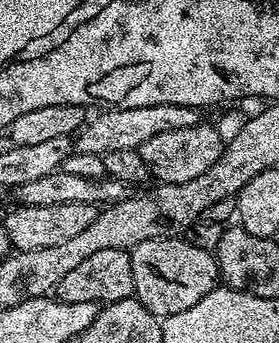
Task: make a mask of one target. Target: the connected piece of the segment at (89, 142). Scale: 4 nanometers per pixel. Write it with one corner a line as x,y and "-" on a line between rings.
160,104
159,106
135,106
134,108
109,108
101,110
97,117
90,119
75,140
76,151
106,156
111,150
141,149
143,142
170,130
187,130
187,126
202,123
203,116
196,108

